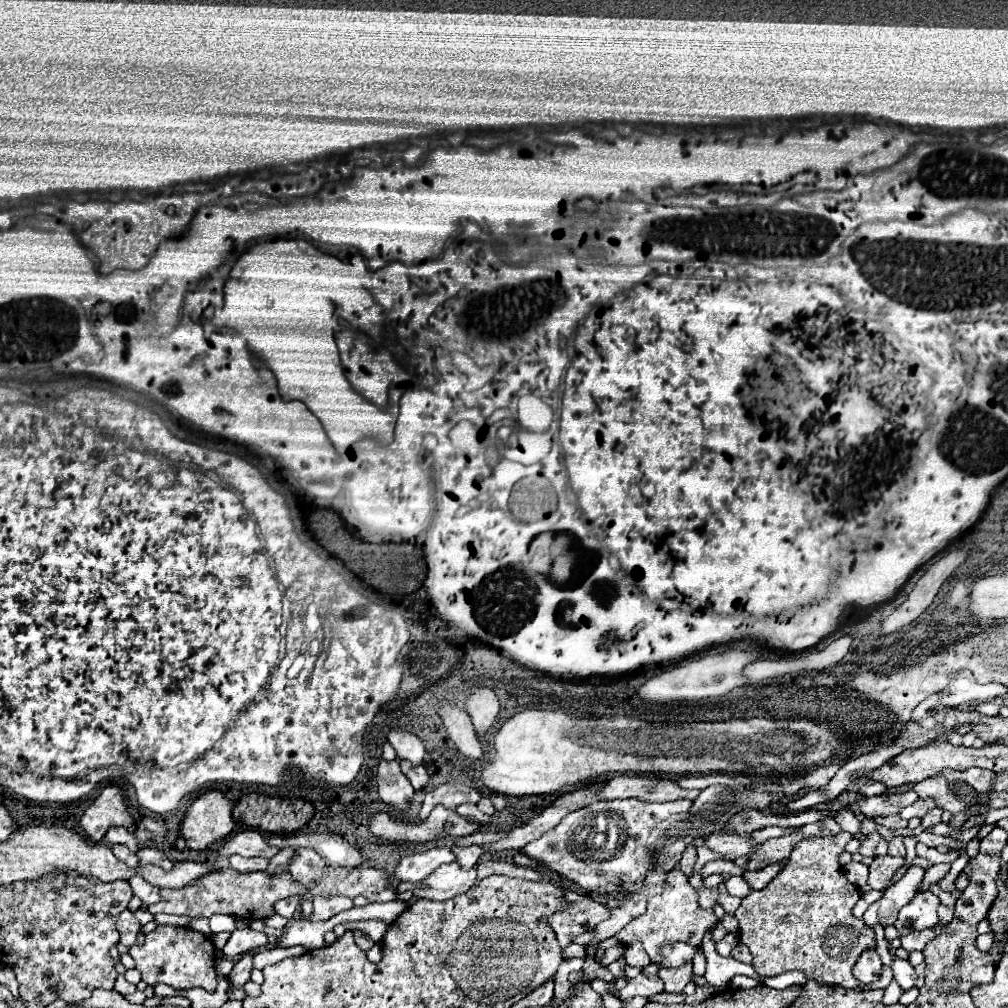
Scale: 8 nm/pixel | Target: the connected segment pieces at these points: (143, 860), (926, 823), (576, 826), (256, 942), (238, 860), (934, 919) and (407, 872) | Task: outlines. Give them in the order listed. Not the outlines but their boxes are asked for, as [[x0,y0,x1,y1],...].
[[136,848,172,868],[922,808,942,832],[524,798,692,896],[222,928,268,958],[230,854,268,872],[896,892,940,934],[394,848,454,882]]

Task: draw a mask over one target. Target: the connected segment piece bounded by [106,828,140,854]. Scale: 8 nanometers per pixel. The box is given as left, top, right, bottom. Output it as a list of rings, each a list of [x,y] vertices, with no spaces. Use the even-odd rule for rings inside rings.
[[[110,828],[106,838],[108,838],[110,844],[124,844],[124,846],[128,846],[134,854],[140,850],[138,842],[136,842],[136,836],[130,834],[126,828]]]

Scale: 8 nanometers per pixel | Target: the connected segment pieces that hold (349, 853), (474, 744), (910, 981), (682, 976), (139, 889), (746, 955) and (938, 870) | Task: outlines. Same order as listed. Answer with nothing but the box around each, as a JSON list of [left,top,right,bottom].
[[266,834,364,866],[440,706,484,760],[892,958,916,990],[660,964,692,994],[130,876,160,906],[730,942,752,964],[920,864,948,890]]

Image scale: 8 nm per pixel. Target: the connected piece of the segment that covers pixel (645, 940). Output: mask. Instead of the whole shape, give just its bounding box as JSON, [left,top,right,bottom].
[616,868,718,958]

